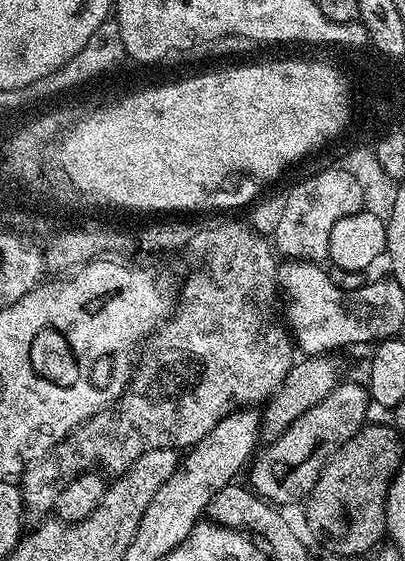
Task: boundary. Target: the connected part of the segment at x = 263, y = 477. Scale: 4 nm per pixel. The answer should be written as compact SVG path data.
M340 382L324 399L305 408L293 423L272 439L273 443L261 455L259 452L251 460L251 490L273 505L307 500L332 452L365 426L364 414L368 407L370 408L370 396L363 382Z

